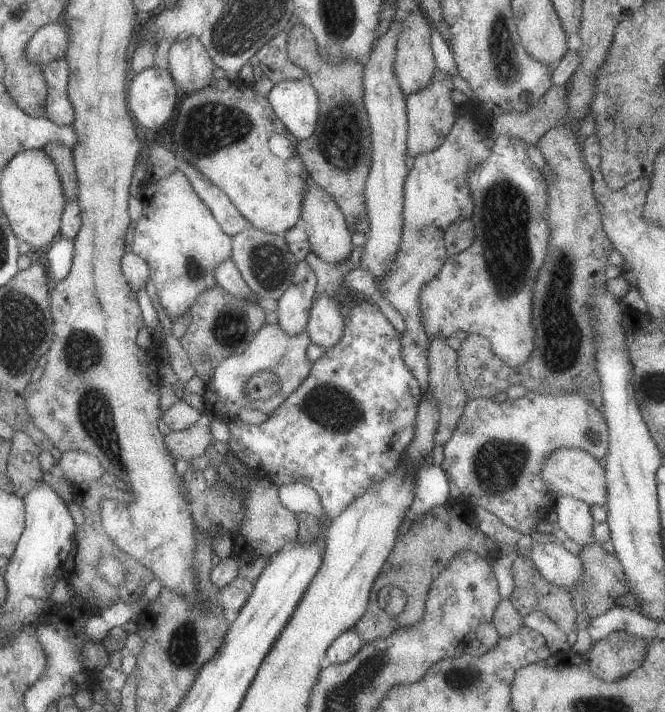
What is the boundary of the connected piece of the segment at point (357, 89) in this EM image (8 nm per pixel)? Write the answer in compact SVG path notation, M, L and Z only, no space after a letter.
M301 24L290 27L286 38L289 60L303 69L317 92L319 116L315 132L305 140L296 140L295 152L301 157L310 179L319 185L339 206L349 234L366 234L369 230L365 212L364 186L371 166L370 126L363 102L363 63L343 58L337 64L323 60L317 52L314 36Z

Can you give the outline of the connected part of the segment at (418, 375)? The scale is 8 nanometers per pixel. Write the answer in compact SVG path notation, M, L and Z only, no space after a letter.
M469 112L459 114L445 136L443 144L431 152L413 158L411 170L407 171L403 184L403 230L401 242L391 262L391 268L379 280L379 292L404 320L405 330L401 334L401 358L409 372L419 383L421 394L428 391L428 344L429 336L423 328L419 308L419 290L426 282L435 278L448 258L444 246L445 228L451 222L470 218L473 200L469 192L467 172L481 164L491 154L493 138L487 136Z

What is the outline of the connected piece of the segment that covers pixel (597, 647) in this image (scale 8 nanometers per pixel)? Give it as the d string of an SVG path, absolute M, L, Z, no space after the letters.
M613 631L605 638L592 642L584 657L591 674L610 683L627 676L643 662L645 646L645 639L623 631Z

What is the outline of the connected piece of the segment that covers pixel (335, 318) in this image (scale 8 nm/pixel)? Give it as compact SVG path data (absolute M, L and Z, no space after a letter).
M317 296L309 309L307 326L309 340L315 346L329 350L343 336L343 319L337 300L332 296Z

